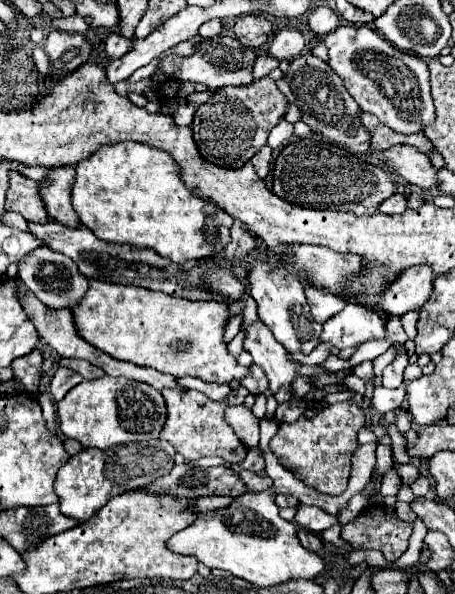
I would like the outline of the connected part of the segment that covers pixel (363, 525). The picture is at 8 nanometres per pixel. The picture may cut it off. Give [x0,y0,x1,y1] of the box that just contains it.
[341,503,413,561]

